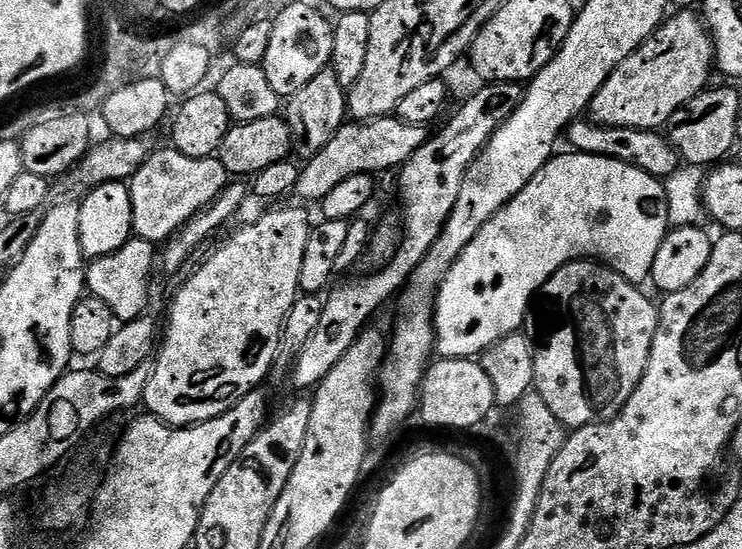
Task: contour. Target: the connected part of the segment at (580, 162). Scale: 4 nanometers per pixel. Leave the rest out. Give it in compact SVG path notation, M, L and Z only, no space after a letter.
M568 150L565 156L560 155L553 155L552 159L548 161L548 164L542 166L542 170L538 170L538 174L534 174L532 181L510 203L502 206L502 210L498 210L498 214L494 214L494 218L490 218L490 222L486 222L486 226L482 226L482 230L478 230L474 242L470 242L470 246L466 246L466 250L462 250L462 254L453 262L452 268L446 274L446 278L439 284L436 294L434 323L436 325L435 351L441 357L449 360L476 358L485 352L491 344L496 344L502 338L511 336L514 332L521 331L525 327L523 325L524 315L526 317L529 315L530 305L533 303L534 297L539 293L540 287L563 264L568 264L571 260L595 258L597 261L607 264L608 267L612 268L618 274L625 276L631 284L637 286L643 285L645 283L643 280L647 281L651 277L654 258L658 258L658 246L662 246L662 242L668 237L670 231L668 207L666 206L666 190L664 189L663 183L657 177L638 170L633 164L627 164L614 158L591 156L585 152L575 150Z

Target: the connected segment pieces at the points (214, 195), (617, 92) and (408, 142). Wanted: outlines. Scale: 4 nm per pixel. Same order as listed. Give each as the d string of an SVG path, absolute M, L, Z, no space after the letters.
M165 146L161 152L160 149L153 151L148 161L132 175L128 184L130 202L134 210L133 233L141 240L148 240L157 246L163 245L180 231L181 226L190 222L190 218L197 216L202 209L209 208L222 194L222 190L228 187L229 183L230 177L226 166L222 166L222 162L216 156L190 158L171 146Z
M680 10L677 16L669 15L664 23L656 29L656 33L644 43L641 48L626 62L622 62L612 73L610 78L598 90L590 105L590 119L593 124L600 124L603 128L647 128L660 130L667 125L671 116L692 101L692 99L709 87L714 61L716 59L716 46L712 43L712 33L708 25L695 11Z
M396 114L379 116L377 120L345 122L334 138L330 138L330 142L318 150L318 154L307 157L300 169L295 195L319 202L326 198L326 194L330 194L330 190L334 190L334 186L346 182L346 178L354 178L354 174L377 174L388 172L391 168L399 169L428 141L429 135L425 125L411 124Z

